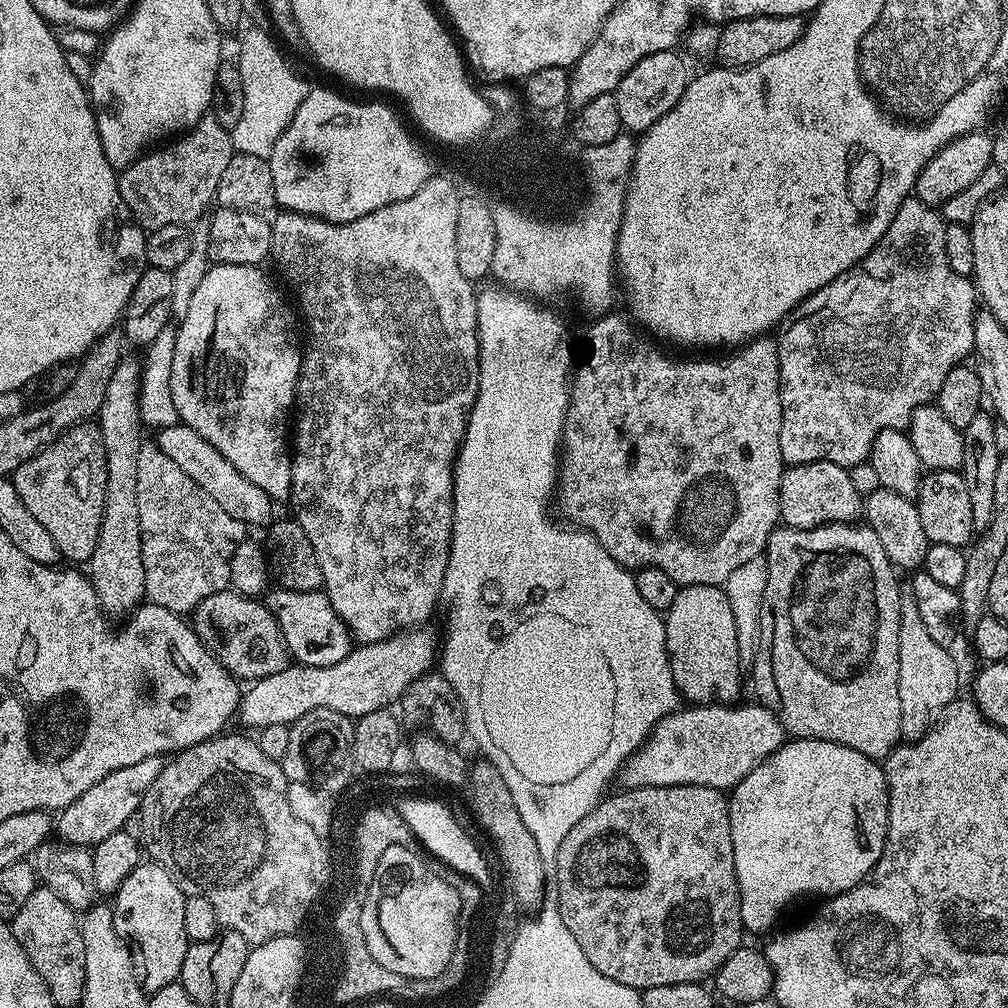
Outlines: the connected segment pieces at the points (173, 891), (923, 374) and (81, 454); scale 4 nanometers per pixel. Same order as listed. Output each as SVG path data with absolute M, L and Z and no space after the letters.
M142 862L122 882L122 886L114 894L111 901L114 914L114 930L134 946L134 959L140 977L140 987L145 993L151 994L162 990L162 986L177 983L182 970L182 962L186 962L186 950L190 943L185 925L185 892L180 889L178 882L163 866L155 862Z
M915 198L904 200L902 206L898 206L898 214L894 214L886 234L882 234L882 238L873 246L870 254L866 254L866 258L859 260L853 268L846 270L838 278L834 278L834 282L822 286L822 290L818 290L813 296L807 296L786 317L786 323L783 325L784 333L778 336L780 401L782 402L780 449L785 465L809 464L825 460L849 469L853 464L865 463L872 449L874 438L878 438L878 434L882 434L882 430L907 429L914 410L918 410L918 406L935 401L938 390L942 390L942 382L946 382L946 374L950 374L950 370L965 363L973 355L978 293L975 283L969 277L954 274L954 270L950 270L950 262L946 262L945 223L943 215L937 209L931 208L929 204L924 204Z
M92 422L74 425L53 444L42 449L37 456L22 462L22 466L18 466L10 479L22 502L26 502L26 510L30 510L30 514L34 514L34 518L38 518L42 526L46 526L50 538L54 538L61 557L68 562L87 562L94 554L94 546L98 542L98 530L102 526L102 510L106 498L106 458L103 438L97 425Z

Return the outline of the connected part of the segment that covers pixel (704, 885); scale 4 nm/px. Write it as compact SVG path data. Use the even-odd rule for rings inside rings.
M650 786L649 788L629 788L617 791L617 796L608 794L601 799L595 808L578 822L562 838L558 846L558 854L554 871L556 871L555 907L560 909L560 917L574 934L574 942L582 946L582 954L590 958L590 966L598 970L598 974L606 974L606 978L614 978L614 982L622 982L622 986L630 986L643 990L650 986L670 986L690 982L698 984L715 977L716 971L742 946L740 940L746 936L746 929L740 913L740 891L738 878L734 870L734 842L730 838L730 818L728 817L729 797L719 788L710 786Z

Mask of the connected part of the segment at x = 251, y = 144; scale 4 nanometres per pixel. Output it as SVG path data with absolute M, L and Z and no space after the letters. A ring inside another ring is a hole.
M246 28L243 29L245 32L240 40L240 58L238 57L245 106L238 126L231 130L232 146L242 155L267 158L272 155L272 147L278 142L286 126L290 126L294 114L298 114L298 106L302 106L310 84L296 76L295 70L288 65L287 58L280 53L279 46L272 41L271 31L268 33L260 28Z

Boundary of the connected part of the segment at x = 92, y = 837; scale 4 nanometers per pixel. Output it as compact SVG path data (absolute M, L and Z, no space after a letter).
M161 757L142 758L142 762L134 762L134 766L122 766L122 770L114 770L106 774L100 782L94 782L86 794L82 794L70 806L66 806L58 816L58 836L68 844L94 846L102 842L102 838L121 831L128 819L135 817L140 810L140 803L146 790L154 782L162 767Z

